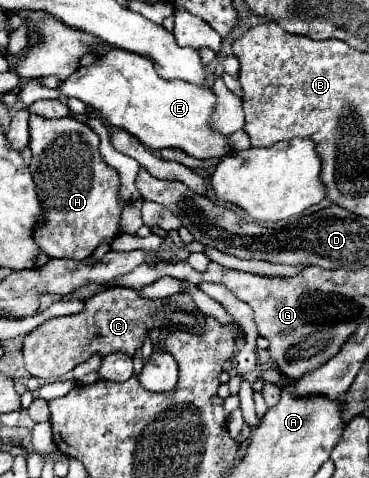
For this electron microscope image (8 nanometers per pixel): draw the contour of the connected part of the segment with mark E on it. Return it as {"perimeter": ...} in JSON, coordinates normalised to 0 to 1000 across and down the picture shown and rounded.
{"perimeter":[[[306,103],[285,111],[268,132],[209,144],[154,186],[122,186],[100,169],[79,169],[51,195],[51,207],[68,220],[84,220],[100,207],[160,203],[220,207],[230,220],[268,232],[295,262],[350,274],[404,312],[491,312],[528,333],[577,333],[642,320],[621,282],[583,274],[583,266],[572,262],[588,211],[572,186],[453,169],[425,157],[404,123],[388,123],[382,115],[355,115],[333,103]]]}

